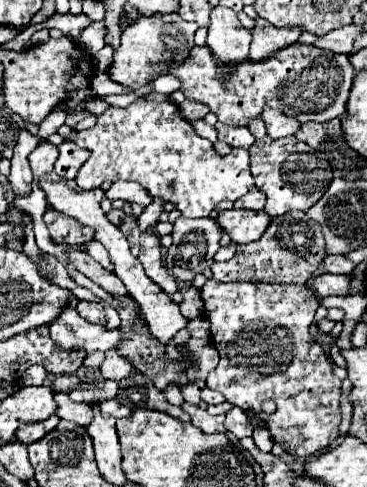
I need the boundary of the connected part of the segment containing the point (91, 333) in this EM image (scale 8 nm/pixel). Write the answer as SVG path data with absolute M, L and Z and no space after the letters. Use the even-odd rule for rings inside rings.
M72 303L62 313L62 319L56 319L48 327L52 341L62 351L72 353L76 349L84 357L88 357L92 351L108 351L122 343L120 327L108 329L104 325L88 323L76 313L76 307L72 307Z

